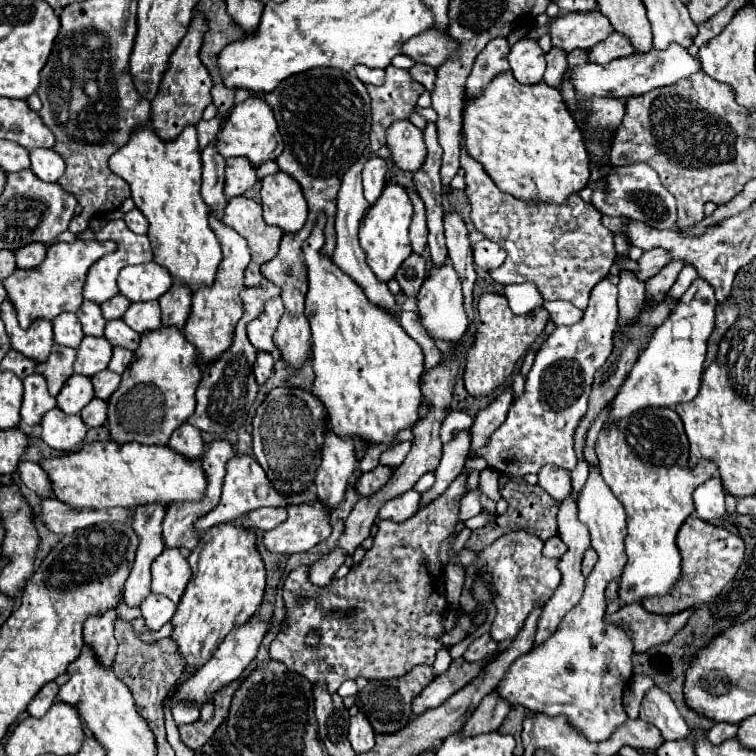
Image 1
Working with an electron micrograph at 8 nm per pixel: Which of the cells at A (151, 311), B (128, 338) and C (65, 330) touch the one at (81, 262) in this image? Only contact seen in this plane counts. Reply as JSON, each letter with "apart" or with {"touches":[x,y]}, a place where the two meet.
{"A":"apart","B":"apart","C":{"touches":[61,312]}}

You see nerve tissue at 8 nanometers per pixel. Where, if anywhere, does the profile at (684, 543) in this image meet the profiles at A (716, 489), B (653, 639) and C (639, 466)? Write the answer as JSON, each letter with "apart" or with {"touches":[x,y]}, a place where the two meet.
{"A":{"touches":[705,520]},"B":{"touches":[664,614]},"C":{"touches":[680,565]}}

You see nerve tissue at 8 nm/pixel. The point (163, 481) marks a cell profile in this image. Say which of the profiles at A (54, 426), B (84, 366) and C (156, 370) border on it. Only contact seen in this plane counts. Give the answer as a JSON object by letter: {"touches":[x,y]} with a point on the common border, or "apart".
{"A":{"touches":[76,447]},"B":"apart","C":{"touches":[138,442]}}

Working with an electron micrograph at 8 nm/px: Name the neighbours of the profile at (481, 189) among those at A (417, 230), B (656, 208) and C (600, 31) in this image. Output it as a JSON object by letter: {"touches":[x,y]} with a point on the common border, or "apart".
{"A":"apart","B":{"touches":[597,208]},"C":"apart"}

